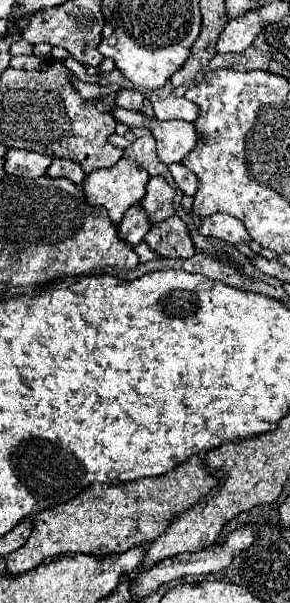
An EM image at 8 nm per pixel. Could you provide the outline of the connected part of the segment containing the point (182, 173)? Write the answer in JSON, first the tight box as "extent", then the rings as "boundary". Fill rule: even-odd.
{"extent":[169,163,199,195],"boundary":[[[173,163],[173,165],[169,165],[169,169],[171,169],[171,175],[175,177],[177,187],[179,187],[185,195],[195,195],[195,193],[197,193],[199,179],[197,179],[197,175],[195,175],[191,169],[187,169],[183,163]]]}

